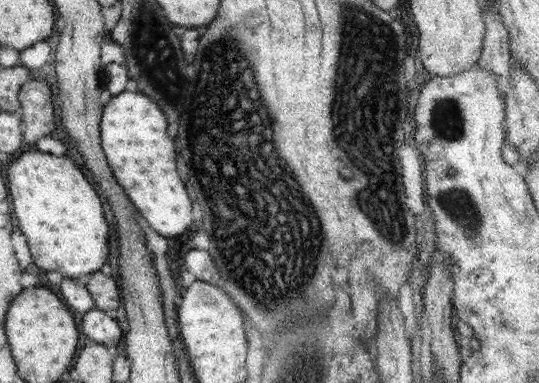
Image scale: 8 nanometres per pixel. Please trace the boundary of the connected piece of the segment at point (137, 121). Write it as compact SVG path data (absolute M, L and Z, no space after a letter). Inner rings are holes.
M109 64L101 71L104 88L108 88L113 96L105 104L104 116L101 118L102 150L118 184L126 190L138 212L148 220L148 226L166 238L180 236L192 226L194 216L192 198L176 170L178 154L168 134L168 120L148 96L138 92L124 92L130 80L126 68L125 65Z

